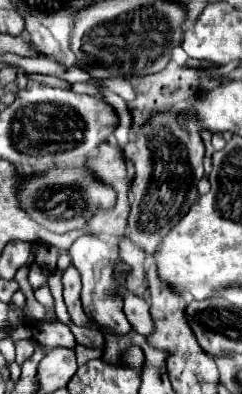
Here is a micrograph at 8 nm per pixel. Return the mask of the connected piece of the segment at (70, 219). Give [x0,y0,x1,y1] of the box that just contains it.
[16,163,116,233]

